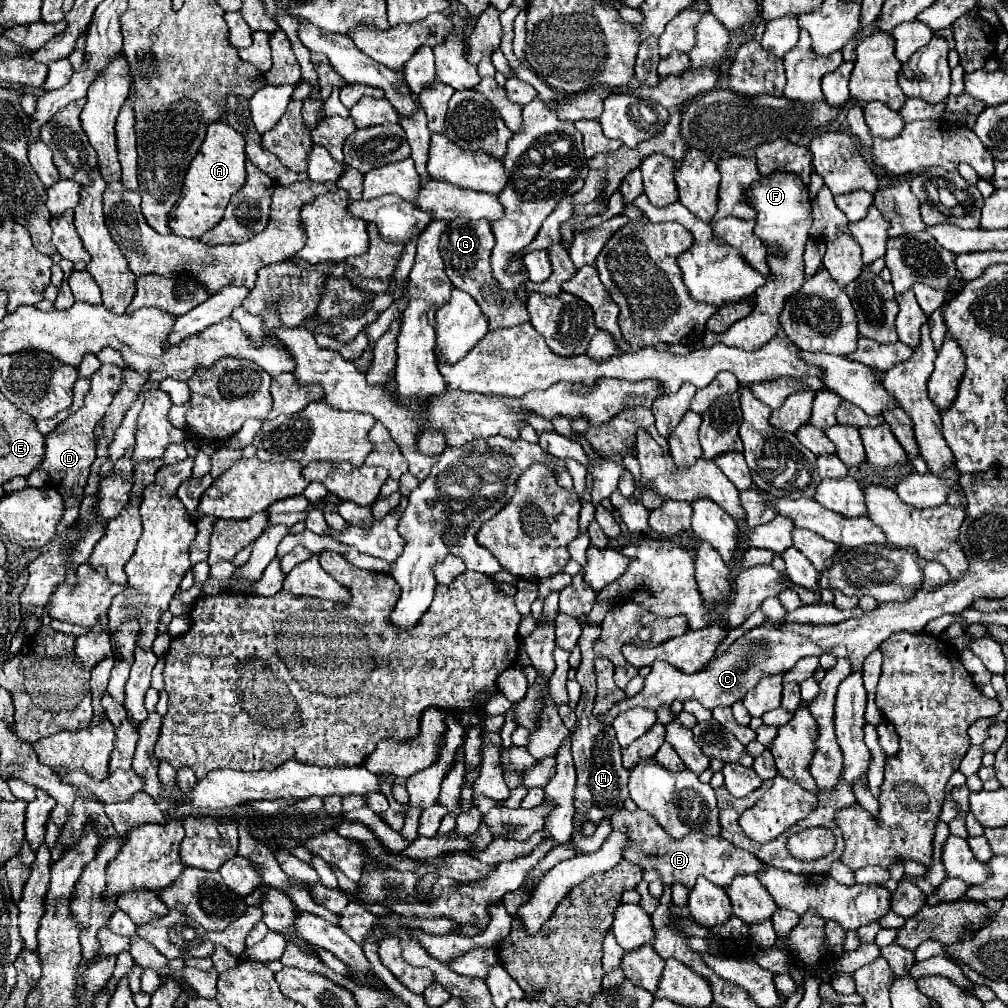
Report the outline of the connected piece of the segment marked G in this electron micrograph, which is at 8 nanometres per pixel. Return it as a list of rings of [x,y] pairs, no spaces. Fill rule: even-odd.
[[[456,218],[448,224],[448,228],[444,230],[442,238],[440,238],[440,254],[442,260],[446,264],[446,274],[450,278],[450,282],[458,288],[468,292],[478,306],[482,308],[482,314],[488,320],[488,328],[490,330],[498,330],[498,328],[510,328],[522,322],[528,322],[528,310],[522,308],[524,304],[514,298],[508,292],[500,292],[498,282],[492,278],[490,274],[490,252],[494,248],[494,234],[490,230],[490,222],[488,220],[462,220]]]

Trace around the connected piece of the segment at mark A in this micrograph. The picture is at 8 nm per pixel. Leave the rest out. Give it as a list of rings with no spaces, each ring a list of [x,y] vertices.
[[[212,122],[206,130],[206,138],[198,154],[190,162],[190,168],[184,180],[182,198],[170,212],[168,224],[172,232],[178,236],[200,238],[206,230],[214,228],[220,222],[230,196],[244,186],[244,180],[246,180],[244,162],[246,162],[244,136],[240,136],[240,132],[236,132],[224,122]]]

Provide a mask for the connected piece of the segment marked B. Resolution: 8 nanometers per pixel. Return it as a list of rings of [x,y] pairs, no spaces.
[[[644,810],[616,812],[612,816],[612,828],[628,834],[628,838],[632,840],[632,846],[626,848],[624,852],[624,860],[640,866],[642,870],[656,868],[662,874],[664,884],[668,886],[672,886],[674,882],[682,882],[686,888],[692,888],[696,878],[704,876],[716,886],[724,888],[730,884],[730,880],[736,874],[756,874],[758,870],[764,868],[764,864],[754,854],[732,846],[722,836],[706,836],[702,832],[692,832],[690,836],[684,836],[682,840],[674,840],[668,832],[658,828],[656,820]]]

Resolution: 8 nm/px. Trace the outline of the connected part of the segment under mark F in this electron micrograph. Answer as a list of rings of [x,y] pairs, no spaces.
[[[772,172],[770,176],[760,176],[748,190],[748,204],[756,210],[756,226],[754,234],[768,248],[768,268],[770,280],[758,288],[756,306],[750,316],[732,324],[724,334],[704,334],[704,344],[712,346],[716,342],[724,342],[726,346],[736,346],[744,350],[756,350],[766,344],[770,338],[778,334],[778,314],[784,306],[784,300],[796,292],[804,284],[804,246],[808,240],[808,230],[812,226],[812,198],[810,188],[802,184],[800,176],[792,172]]]

